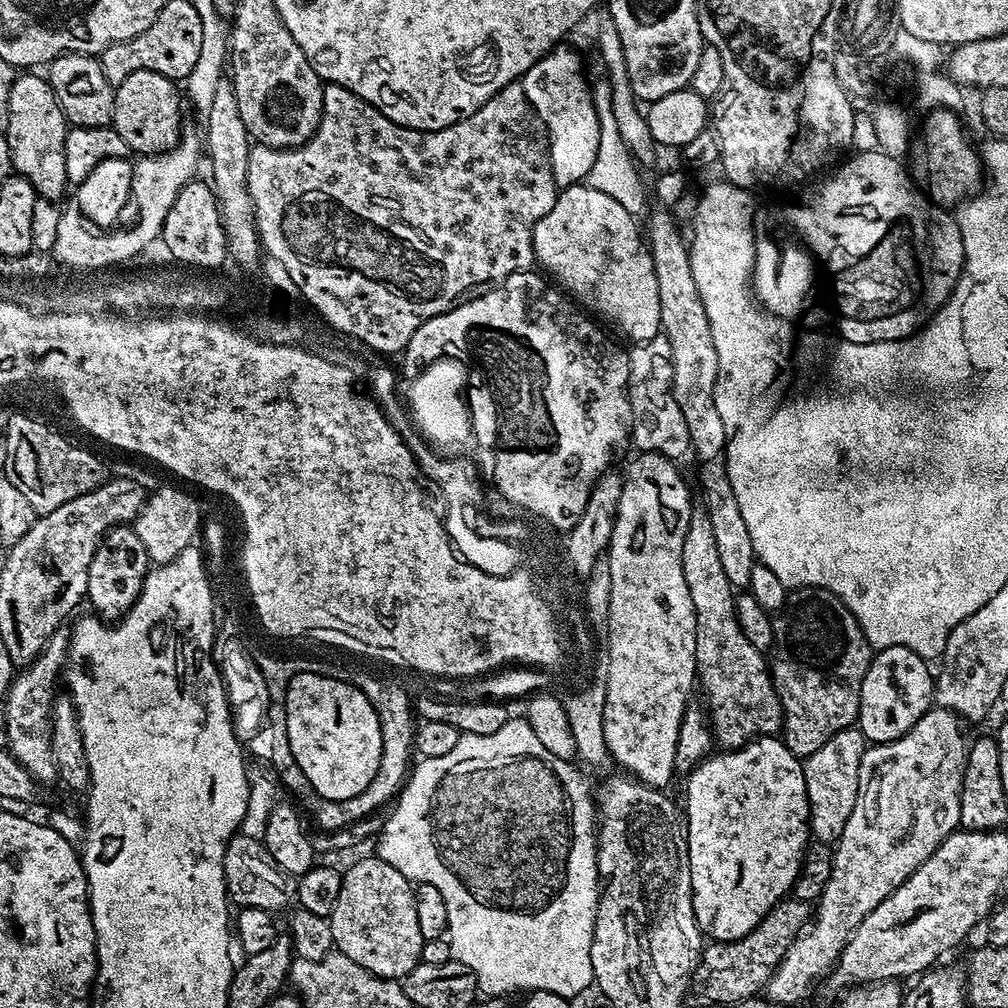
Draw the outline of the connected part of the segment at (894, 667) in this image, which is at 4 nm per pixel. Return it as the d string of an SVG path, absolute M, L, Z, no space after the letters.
M906 646L881 648L873 655L870 666L862 678L860 687L860 714L858 727L865 741L872 744L885 744L902 738L916 725L918 718L927 714L934 704L934 672L928 669L929 661Z

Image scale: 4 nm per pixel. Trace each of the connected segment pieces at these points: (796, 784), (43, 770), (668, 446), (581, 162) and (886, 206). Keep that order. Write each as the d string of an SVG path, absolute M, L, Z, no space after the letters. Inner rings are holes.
M775 735L761 736L745 744L742 748L717 751L707 760L701 762L700 767L693 768L691 772L687 773L686 780L688 780L688 797L685 798L683 807L686 809L686 835L688 837L694 918L698 922L701 933L709 941L741 940L746 934L750 934L750 930L754 930L754 926L758 926L758 922L762 922L762 918L766 918L766 914L773 906L779 904L793 891L800 868L803 866L805 851L810 844L804 765L801 757L795 756L786 747L783 739L777 738Z
M58 627L49 638L44 651L32 664L21 667L12 677L2 707L6 710L7 749L23 768L37 781L57 779L56 763L52 753L52 706L58 695L56 680L61 679L68 663L70 632L67 627Z
M661 334L652 340L637 343L633 348L636 349L628 352L628 401L632 407L631 447L636 448L637 453L653 452L667 460L680 462L684 455L689 455L692 439L690 430L686 430L686 418L682 418L682 410L678 410L678 402L674 402L670 342L666 342Z
M564 47L549 48L522 77L526 98L532 103L548 131L548 153L552 173L557 189L560 190L587 181L590 166L594 166L594 158L598 158L600 137L594 92L591 87L588 89L584 64L574 49Z
M879 150L875 152L856 152L849 155L835 169L837 172L829 180L822 181L809 196L802 197L797 204L784 204L781 208L772 208L769 212L764 212L761 216L759 213L755 217L756 261L752 267L750 287L760 307L789 322L801 320L802 323L809 324L812 327L809 329L812 330L833 328L836 331L833 333L838 334L839 339L849 340L855 344L873 344L879 340L904 340L912 333L919 332L931 320L933 314L948 300L948 295L954 290L954 286L960 277L960 272L964 269L962 234L956 225L955 215L943 207L933 206L929 197L921 189L920 193L912 185L913 177L910 172L910 177L908 177L907 170L899 164L897 157L887 156L886 153Z

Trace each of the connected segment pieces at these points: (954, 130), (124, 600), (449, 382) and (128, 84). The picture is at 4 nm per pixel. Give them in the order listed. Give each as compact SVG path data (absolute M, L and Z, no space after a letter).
M944 106L929 111L932 113L925 118L921 128L919 125L918 139L914 144L914 152L915 148L917 152L917 173L915 172L915 175L917 177L919 177L918 175L924 176L925 182L928 183L927 195L940 206L952 203L955 205L957 202L971 197L981 187L986 176L977 145L975 143L972 145L968 141L968 136L964 133L959 118L948 111L952 110Z
M117 526L109 529L97 546L97 552L90 562L87 603L92 603L91 611L105 622L115 622L129 612L139 598L148 577L150 561L142 538L138 538L135 527Z
M448 357L427 365L419 376L411 381L408 410L415 427L429 443L450 458L473 455L472 452L480 444L472 426L471 413L468 411L467 381L468 370L465 365Z
M138 70L134 74L130 74L126 78L126 82L115 85L114 91L116 97L114 98L111 127L115 128L116 133L122 138L122 142L126 142L128 149L140 156L159 156L172 150L168 148L175 149L179 145L182 135L182 129L180 129L180 96L182 100L182 92L177 81L166 78L162 74L154 74L154 70Z

